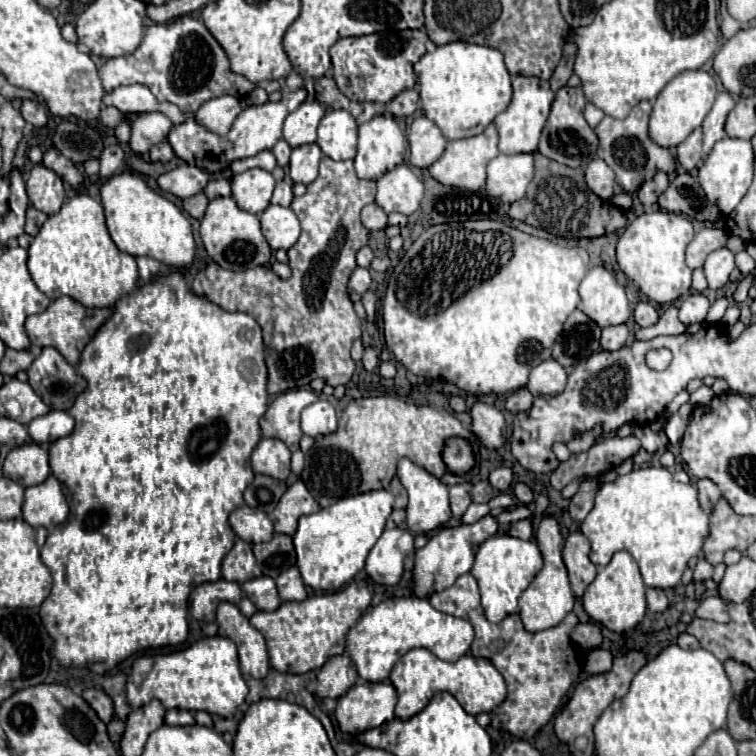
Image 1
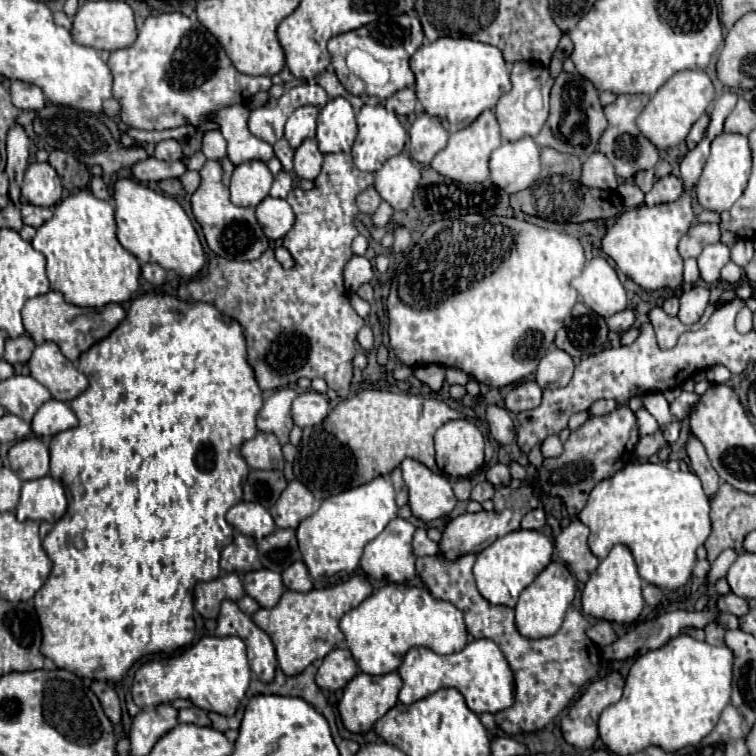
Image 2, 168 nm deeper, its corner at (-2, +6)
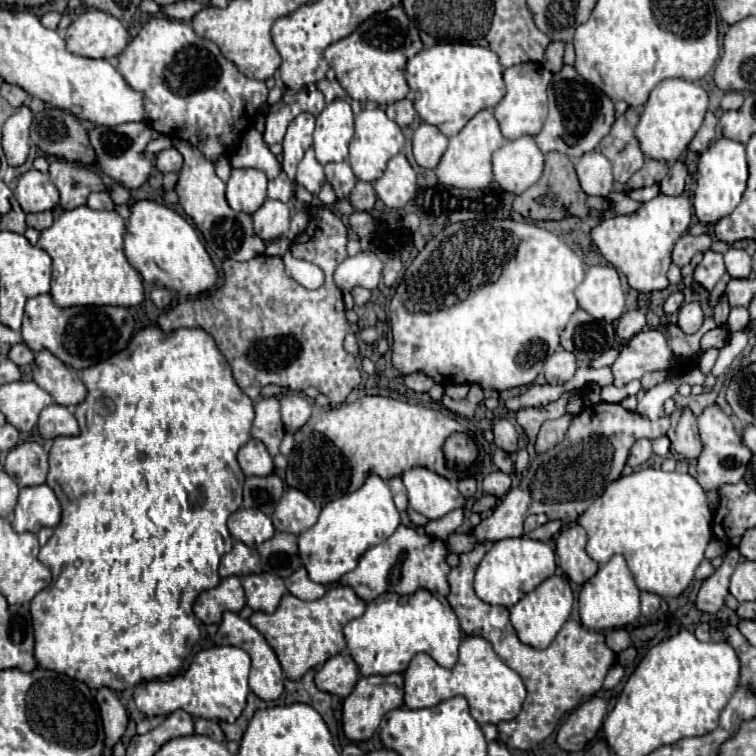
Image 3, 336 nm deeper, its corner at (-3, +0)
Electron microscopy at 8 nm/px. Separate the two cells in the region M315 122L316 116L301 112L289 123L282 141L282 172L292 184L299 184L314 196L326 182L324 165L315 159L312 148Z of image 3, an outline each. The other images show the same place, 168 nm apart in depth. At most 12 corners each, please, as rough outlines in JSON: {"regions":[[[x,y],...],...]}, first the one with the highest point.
{"regions":[[[301,112],[282,141],[282,172],[296,183],[299,162],[312,147],[316,116]],[[309,147],[296,184],[316,196],[326,182],[324,165]]]}

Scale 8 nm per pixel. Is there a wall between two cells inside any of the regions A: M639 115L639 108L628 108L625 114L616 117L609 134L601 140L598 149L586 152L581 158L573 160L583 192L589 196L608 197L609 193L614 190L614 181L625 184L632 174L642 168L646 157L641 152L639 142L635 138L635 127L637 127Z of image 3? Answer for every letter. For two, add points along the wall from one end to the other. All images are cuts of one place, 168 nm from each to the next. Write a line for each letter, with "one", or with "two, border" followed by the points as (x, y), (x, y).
A: two, border (599, 149), (600, 153), (611, 164), (614, 180)

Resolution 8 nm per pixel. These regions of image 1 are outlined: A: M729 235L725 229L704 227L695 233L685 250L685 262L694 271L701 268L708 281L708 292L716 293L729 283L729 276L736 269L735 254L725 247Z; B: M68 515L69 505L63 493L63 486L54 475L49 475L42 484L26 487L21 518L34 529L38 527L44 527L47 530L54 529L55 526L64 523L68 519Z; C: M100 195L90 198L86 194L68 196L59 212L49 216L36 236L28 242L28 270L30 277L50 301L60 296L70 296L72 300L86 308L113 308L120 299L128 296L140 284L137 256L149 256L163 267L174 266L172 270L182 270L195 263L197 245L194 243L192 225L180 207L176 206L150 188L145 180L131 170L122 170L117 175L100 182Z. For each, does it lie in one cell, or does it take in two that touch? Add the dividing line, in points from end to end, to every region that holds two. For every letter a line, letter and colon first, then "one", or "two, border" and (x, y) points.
A: two, border (724, 247), (714, 249), (705, 258), (701, 267)
B: one
C: two, border (99, 197), (104, 210), (105, 225), (113, 243), (119, 249), (134, 257)

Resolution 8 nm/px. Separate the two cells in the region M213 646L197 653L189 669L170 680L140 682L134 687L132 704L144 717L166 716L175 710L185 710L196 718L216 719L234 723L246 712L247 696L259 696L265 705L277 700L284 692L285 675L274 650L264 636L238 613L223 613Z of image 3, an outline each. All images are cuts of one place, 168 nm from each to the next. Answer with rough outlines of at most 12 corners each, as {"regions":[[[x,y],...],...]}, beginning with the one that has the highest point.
{"regions":[[[223,613],[213,645],[249,654],[251,696],[265,705],[285,675],[264,636],[238,613]],[[213,645],[170,680],[140,682],[144,717],[185,710],[234,723],[251,693],[249,654]]]}

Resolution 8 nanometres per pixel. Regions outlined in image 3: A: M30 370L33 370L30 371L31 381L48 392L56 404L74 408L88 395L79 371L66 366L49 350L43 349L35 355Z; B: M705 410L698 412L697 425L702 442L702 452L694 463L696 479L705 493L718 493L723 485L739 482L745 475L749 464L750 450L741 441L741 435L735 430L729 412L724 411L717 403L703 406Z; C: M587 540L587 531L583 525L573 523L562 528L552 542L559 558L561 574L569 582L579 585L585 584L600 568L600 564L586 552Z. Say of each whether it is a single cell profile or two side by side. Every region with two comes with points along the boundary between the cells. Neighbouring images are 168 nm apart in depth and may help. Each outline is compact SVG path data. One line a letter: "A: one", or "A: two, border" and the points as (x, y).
A: one
B: one
C: one

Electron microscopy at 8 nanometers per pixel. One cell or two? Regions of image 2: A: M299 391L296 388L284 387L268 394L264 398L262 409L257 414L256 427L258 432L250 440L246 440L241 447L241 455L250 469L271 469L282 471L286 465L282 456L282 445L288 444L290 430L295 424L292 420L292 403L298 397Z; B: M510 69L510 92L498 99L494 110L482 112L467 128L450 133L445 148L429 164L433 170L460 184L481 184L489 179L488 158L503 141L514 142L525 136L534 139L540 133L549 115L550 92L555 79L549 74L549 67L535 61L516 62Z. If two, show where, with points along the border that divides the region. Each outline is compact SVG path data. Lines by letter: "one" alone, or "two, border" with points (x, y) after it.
A: two, border (258, 431), (270, 432), (281, 445)
B: two, border (494, 110), (499, 132), (503, 140)

